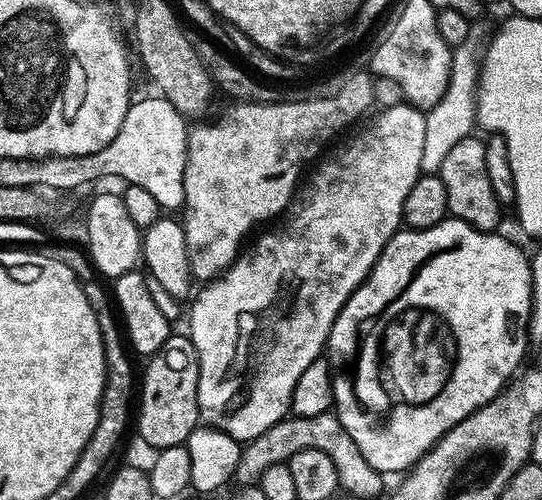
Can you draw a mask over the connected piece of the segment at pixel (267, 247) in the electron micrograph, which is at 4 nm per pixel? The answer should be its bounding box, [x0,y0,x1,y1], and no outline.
[189,102,426,442]

